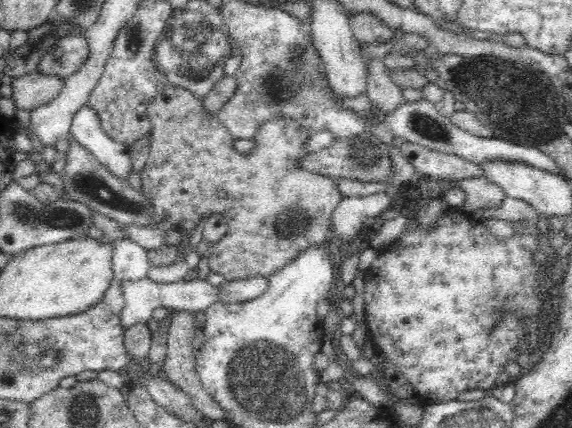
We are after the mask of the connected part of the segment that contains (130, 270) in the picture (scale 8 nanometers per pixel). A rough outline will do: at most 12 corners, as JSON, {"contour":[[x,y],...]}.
{"contour":[[130,238],[114,242],[113,280],[145,279],[147,249]]}

